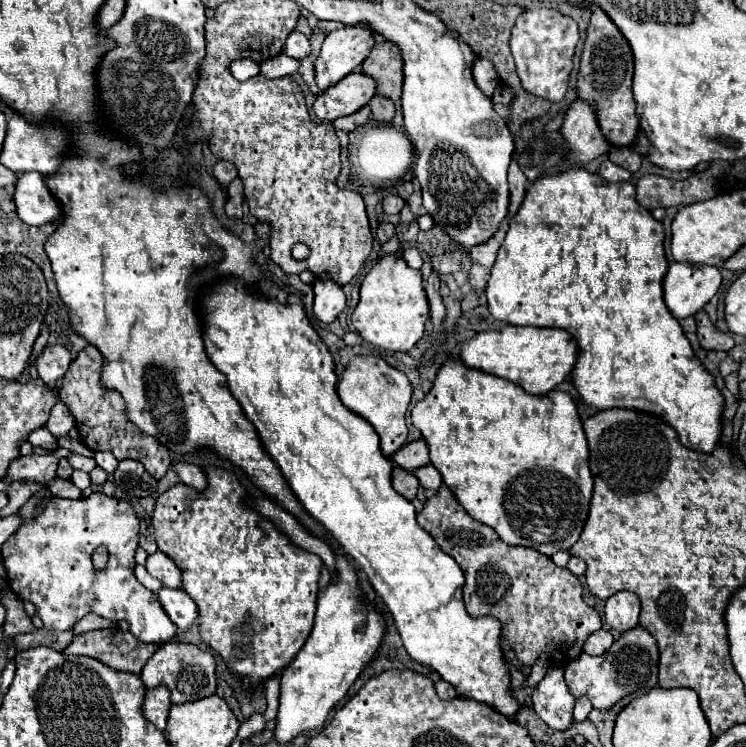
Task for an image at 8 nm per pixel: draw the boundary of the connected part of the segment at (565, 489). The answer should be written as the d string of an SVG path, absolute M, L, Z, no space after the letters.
M450 355L446 359L446 363L440 367L438 377L434 379L434 385L430 389L430 393L418 401L412 407L412 425L422 433L428 449L430 449L430 461L432 465L440 471L444 483L454 491L454 495L458 497L458 501L462 503L462 507L480 523L490 525L492 529L496 529L496 533L500 535L500 539L504 539L510 545L524 545L524 547L532 547L544 555L552 555L556 551L568 551L580 537L580 531L584 527L584 521L588 517L588 505L590 505L590 497L592 497L592 475L590 475L590 467L588 467L588 445L586 445L586 437L584 437L584 429L582 429L582 421L578 417L578 409L576 403L572 399L570 393L564 391L550 391L546 395L532 395L526 393L524 389L520 389L516 383L512 381L504 381L500 377L492 377L480 369L468 369L462 359L458 355Z

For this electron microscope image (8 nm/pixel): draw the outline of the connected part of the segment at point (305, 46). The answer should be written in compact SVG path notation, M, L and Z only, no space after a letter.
M292 31L286 39L286 45L284 45L284 53L288 57L294 57L294 59L301 60L307 57L311 52L311 46L309 39L300 31Z

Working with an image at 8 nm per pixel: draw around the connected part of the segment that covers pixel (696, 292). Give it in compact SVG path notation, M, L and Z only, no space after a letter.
M670 263L664 277L664 301L676 319L696 315L720 289L722 277L716 267L692 267Z

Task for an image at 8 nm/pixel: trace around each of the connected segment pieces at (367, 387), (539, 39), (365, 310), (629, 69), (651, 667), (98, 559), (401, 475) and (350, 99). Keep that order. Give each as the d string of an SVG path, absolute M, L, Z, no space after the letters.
M354 357L338 381L338 395L344 407L374 427L374 431L380 435L380 449L386 457L392 457L400 447L406 445L406 411L412 397L412 385L404 373L390 367L380 357Z
M554 9L524 11L516 19L516 25L512 27L512 35L510 35L510 51L516 61L522 87L528 93L548 99L552 103L562 101L568 91L570 73L574 69L572 57L574 57L578 39L580 39L580 31L572 17L562 15L560 11L554 11Z
M386 255L362 281L360 303L352 313L352 325L366 343L384 351L408 353L422 339L428 317L430 307L420 271L410 269L402 257Z
M596 7L592 11L576 87L578 87L578 97L598 107L598 123L604 131L604 137L616 147L632 145L640 129L636 115L636 101L632 93L632 75L634 75L634 55L628 39L614 25L614 21L600 7Z
M638 625L638 627L622 633L622 637L618 641L614 641L614 645L604 655L592 657L588 653L582 653L576 661L572 661L564 669L564 677L566 677L566 685L568 685L570 693L574 695L574 699L588 697L592 707L610 709L616 701L620 701L628 693L648 691L648 689L656 687L658 659L660 659L660 655L658 655L656 639L650 635L650 631L646 631L644 627Z
M98 547L93 555L92 562L96 571L102 570L108 562L108 552L105 547Z
M394 467L394 471L392 471L392 487L400 495L404 495L408 501L412 501L416 497L418 485L420 483L418 483L418 479L412 473L408 473L408 471L400 469L400 467Z
M352 71L332 89L322 91L312 109L320 121L332 121L344 115L352 115L362 109L376 95L376 83L372 77Z

